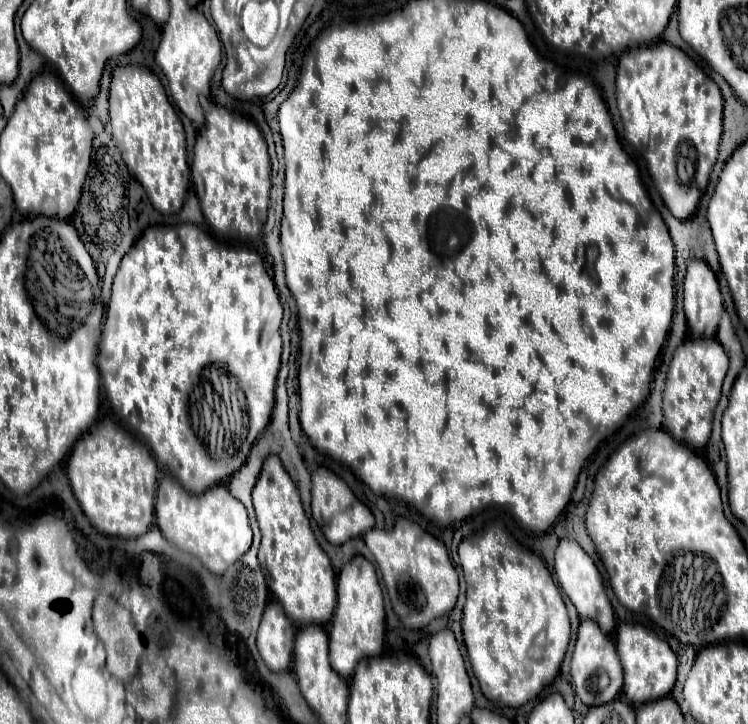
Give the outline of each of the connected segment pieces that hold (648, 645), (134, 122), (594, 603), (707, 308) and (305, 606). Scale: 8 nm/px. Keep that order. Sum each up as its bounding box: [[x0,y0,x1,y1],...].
[[617,624,677,702],[109,66,190,214],[555,538,615,632],[685,260,721,334],[253,456,337,626]]

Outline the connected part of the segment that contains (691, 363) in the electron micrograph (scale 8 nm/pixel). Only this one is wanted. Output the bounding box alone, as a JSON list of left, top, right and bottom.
[663,338,729,452]

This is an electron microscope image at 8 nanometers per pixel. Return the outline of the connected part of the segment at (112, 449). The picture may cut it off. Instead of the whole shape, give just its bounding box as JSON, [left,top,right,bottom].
[67,418,157,538]

